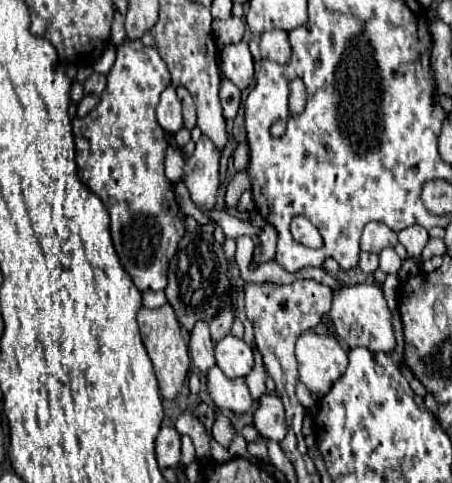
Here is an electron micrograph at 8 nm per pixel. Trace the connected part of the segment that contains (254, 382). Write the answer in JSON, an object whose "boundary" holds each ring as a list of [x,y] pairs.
{"boundary":[[[252,348],[254,350],[254,366],[250,370],[250,374],[246,376],[246,382],[248,382],[248,388],[250,388],[250,394],[252,398],[260,398],[260,394],[264,394],[266,386],[266,378],[268,378],[268,372],[266,372],[266,366],[264,366],[264,360],[262,360],[262,354],[258,352],[258,348]]]}

